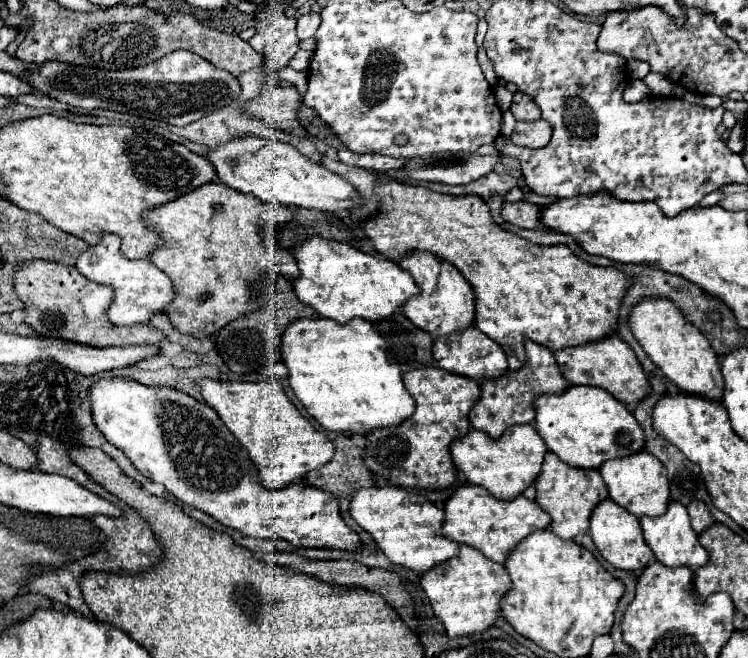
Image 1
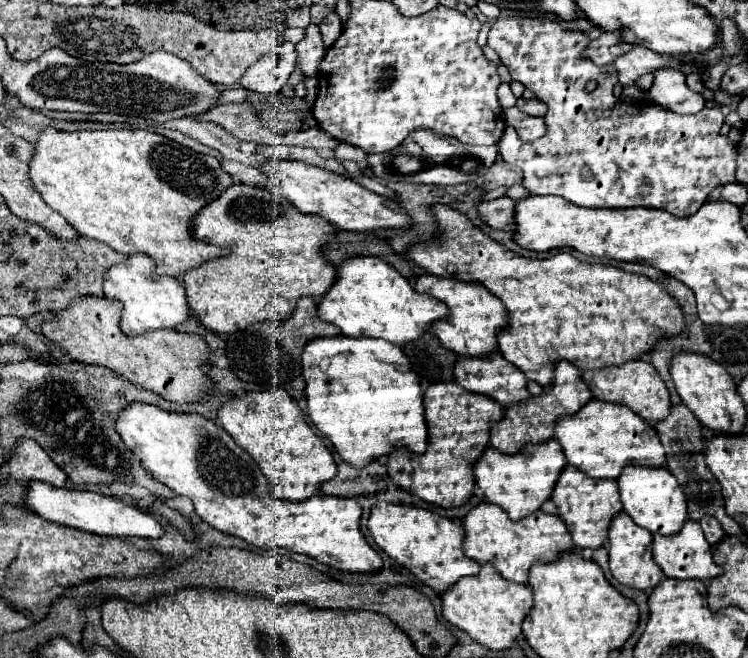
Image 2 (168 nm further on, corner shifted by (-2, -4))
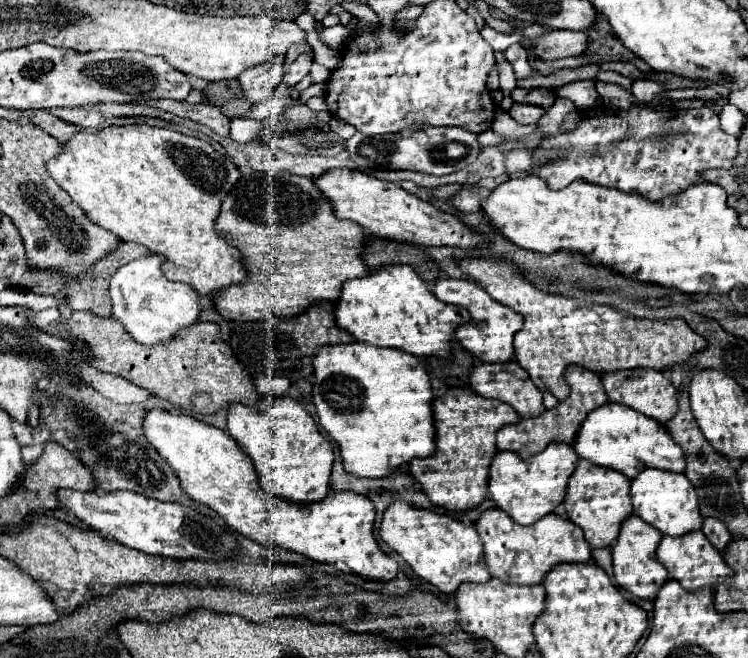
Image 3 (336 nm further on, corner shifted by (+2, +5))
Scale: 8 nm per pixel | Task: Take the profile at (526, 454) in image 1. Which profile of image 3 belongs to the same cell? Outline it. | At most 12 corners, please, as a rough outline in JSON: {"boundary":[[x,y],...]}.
{"boundary":[[552,442],[490,462],[490,498],[518,524],[564,500],[578,456]]}

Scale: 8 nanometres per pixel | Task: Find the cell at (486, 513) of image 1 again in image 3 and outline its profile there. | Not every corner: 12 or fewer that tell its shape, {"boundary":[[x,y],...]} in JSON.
{"boundary":[[490,508],[474,528],[490,576],[540,584],[590,560],[582,528],[554,512],[530,526]]}

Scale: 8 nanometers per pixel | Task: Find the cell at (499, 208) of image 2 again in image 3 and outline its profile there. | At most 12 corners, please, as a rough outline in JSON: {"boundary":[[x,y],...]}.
{"boundary":[[464,186],[452,200],[460,212],[482,212],[490,188]]}

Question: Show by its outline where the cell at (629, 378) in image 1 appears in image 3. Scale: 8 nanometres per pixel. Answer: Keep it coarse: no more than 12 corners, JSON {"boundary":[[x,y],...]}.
{"boundary":[[662,370],[602,374],[608,400],[664,424],[678,410]]}

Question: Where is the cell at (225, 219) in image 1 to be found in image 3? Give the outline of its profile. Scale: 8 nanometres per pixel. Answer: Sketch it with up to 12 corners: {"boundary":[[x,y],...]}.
{"boundary":[[242,176],[214,228],[246,282],[226,320],[296,316],[366,272],[308,176]]}

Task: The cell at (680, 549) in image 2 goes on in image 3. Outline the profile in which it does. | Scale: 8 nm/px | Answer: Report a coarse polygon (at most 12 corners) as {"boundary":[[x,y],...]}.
{"boundary":[[698,532],[662,536],[658,562],[686,590],[714,586],[732,568]]}

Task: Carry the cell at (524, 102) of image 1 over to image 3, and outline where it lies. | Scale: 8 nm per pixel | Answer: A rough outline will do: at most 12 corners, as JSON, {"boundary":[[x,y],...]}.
{"boundary":[[548,88],[528,90],[528,100],[516,102],[548,108],[556,98]]}

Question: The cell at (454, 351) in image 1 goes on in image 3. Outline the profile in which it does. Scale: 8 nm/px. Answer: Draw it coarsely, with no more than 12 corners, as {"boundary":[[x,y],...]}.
{"boundary":[[476,362],[470,386],[520,416],[544,412],[542,392],[510,362]]}

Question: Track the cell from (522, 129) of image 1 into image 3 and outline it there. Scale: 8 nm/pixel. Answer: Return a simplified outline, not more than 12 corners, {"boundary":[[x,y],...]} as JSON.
{"boundary":[[514,104],[508,114],[518,124],[536,124],[544,108]]}

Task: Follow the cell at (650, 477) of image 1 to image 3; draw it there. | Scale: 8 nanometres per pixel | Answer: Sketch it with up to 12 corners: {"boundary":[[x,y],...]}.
{"boundary":[[646,468],[630,482],[632,512],[662,534],[700,530],[684,474]]}

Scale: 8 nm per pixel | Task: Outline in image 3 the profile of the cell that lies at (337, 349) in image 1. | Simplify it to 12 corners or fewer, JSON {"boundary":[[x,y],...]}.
{"boundary":[[398,348],[314,354],[312,402],[344,470],[434,452],[434,394]]}

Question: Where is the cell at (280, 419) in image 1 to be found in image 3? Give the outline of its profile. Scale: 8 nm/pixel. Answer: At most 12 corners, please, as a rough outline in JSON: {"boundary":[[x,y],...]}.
{"boundary":[[290,396],[230,404],[226,430],[266,492],[330,490],[332,444]]}

